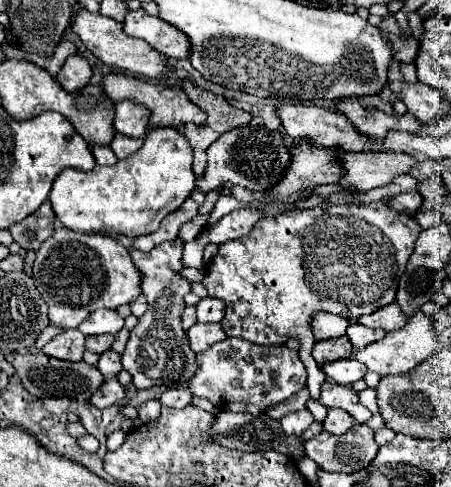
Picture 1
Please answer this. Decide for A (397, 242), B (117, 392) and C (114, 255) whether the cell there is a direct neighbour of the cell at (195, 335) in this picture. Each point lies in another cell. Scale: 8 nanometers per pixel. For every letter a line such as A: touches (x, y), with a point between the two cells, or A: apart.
A: touches (222, 329)
B: apart
C: apart

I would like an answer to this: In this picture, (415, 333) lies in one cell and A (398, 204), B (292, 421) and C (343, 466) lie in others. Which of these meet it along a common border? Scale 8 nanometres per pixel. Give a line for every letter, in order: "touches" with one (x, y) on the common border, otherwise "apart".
A: apart
B: apart
C: apart

